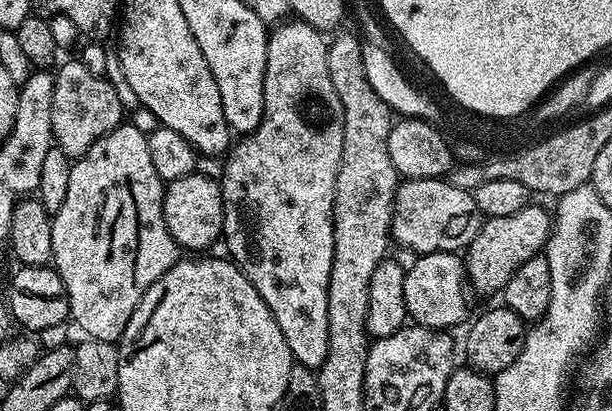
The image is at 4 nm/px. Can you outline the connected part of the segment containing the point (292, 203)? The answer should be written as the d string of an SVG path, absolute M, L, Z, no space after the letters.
M283 20L269 31L266 40L266 67L264 68L264 116L258 127L251 134L239 137L232 149L225 155L226 167L220 173L222 188L222 238L226 242L225 253L248 276L252 288L260 292L264 304L272 312L276 324L280 324L280 332L284 332L284 340L288 340L288 348L292 352L295 363L306 366L309 370L318 371L328 360L328 280L332 272L332 252L334 251L334 197L336 196L336 176L340 168L340 156L344 152L344 108L340 104L340 96L336 96L336 88L332 84L332 76L328 76L328 56L326 55L327 39L323 31L312 28L301 20Z

